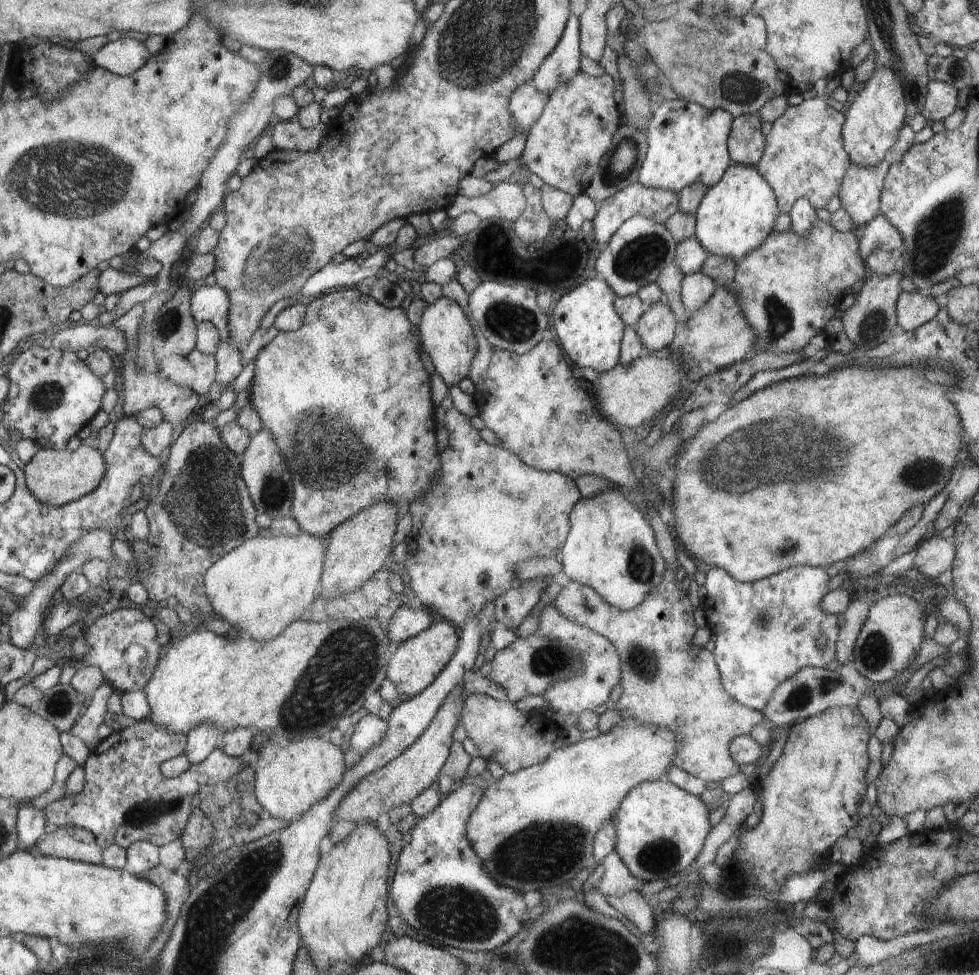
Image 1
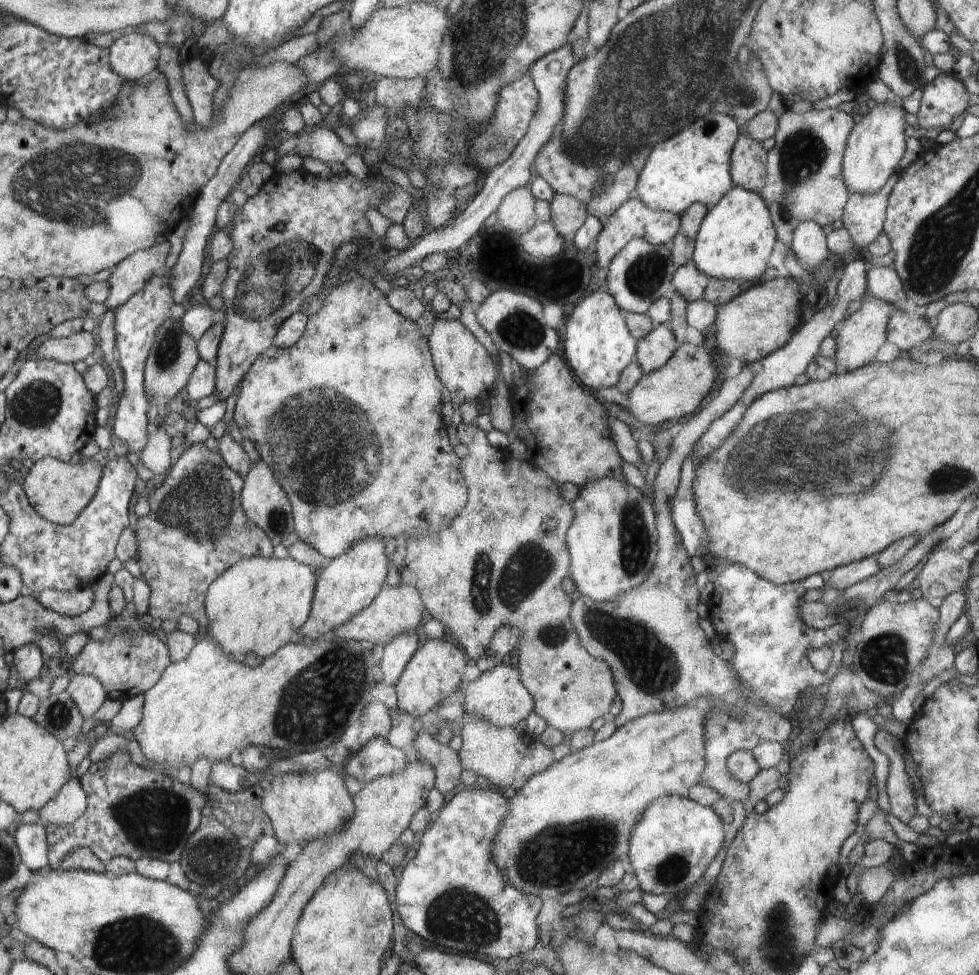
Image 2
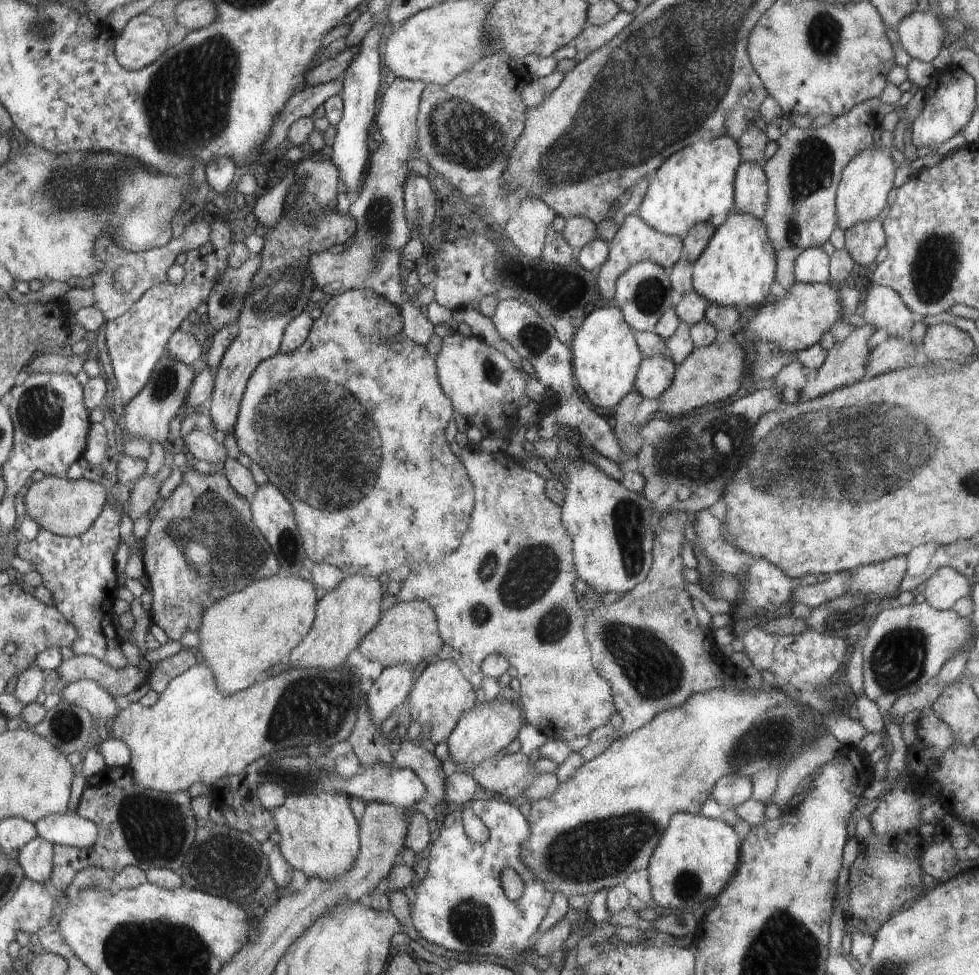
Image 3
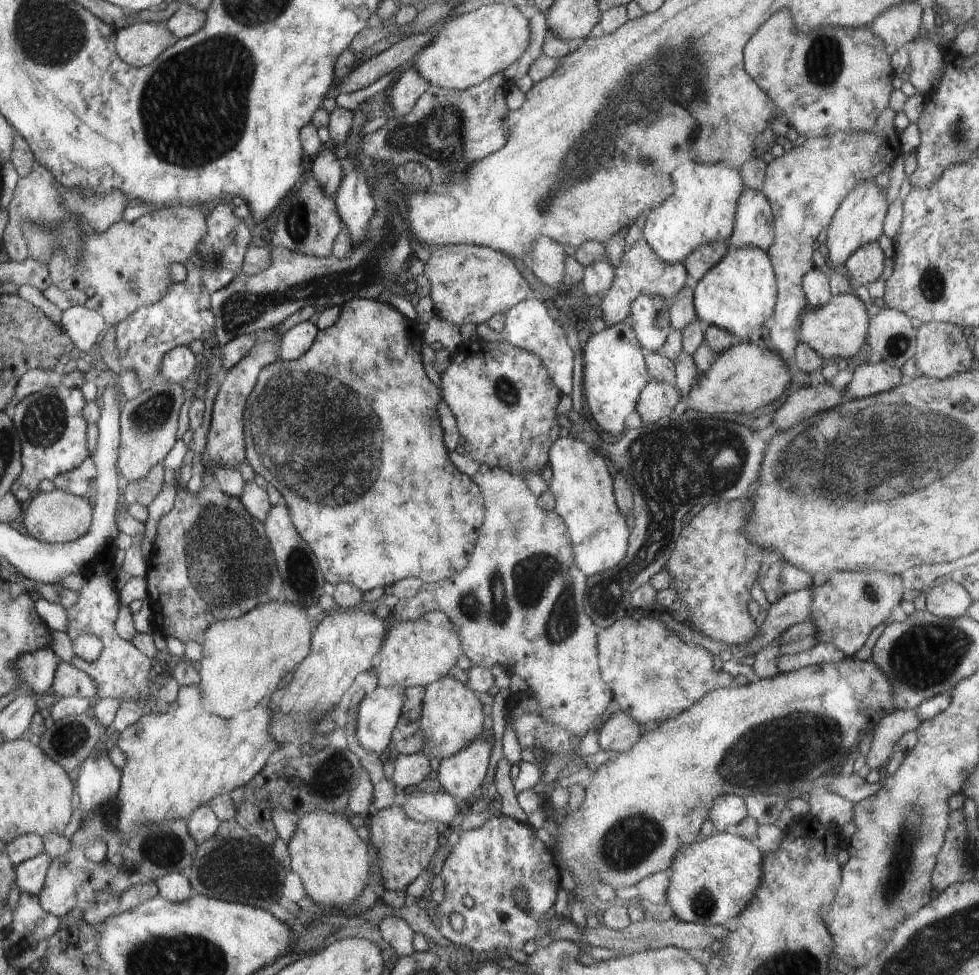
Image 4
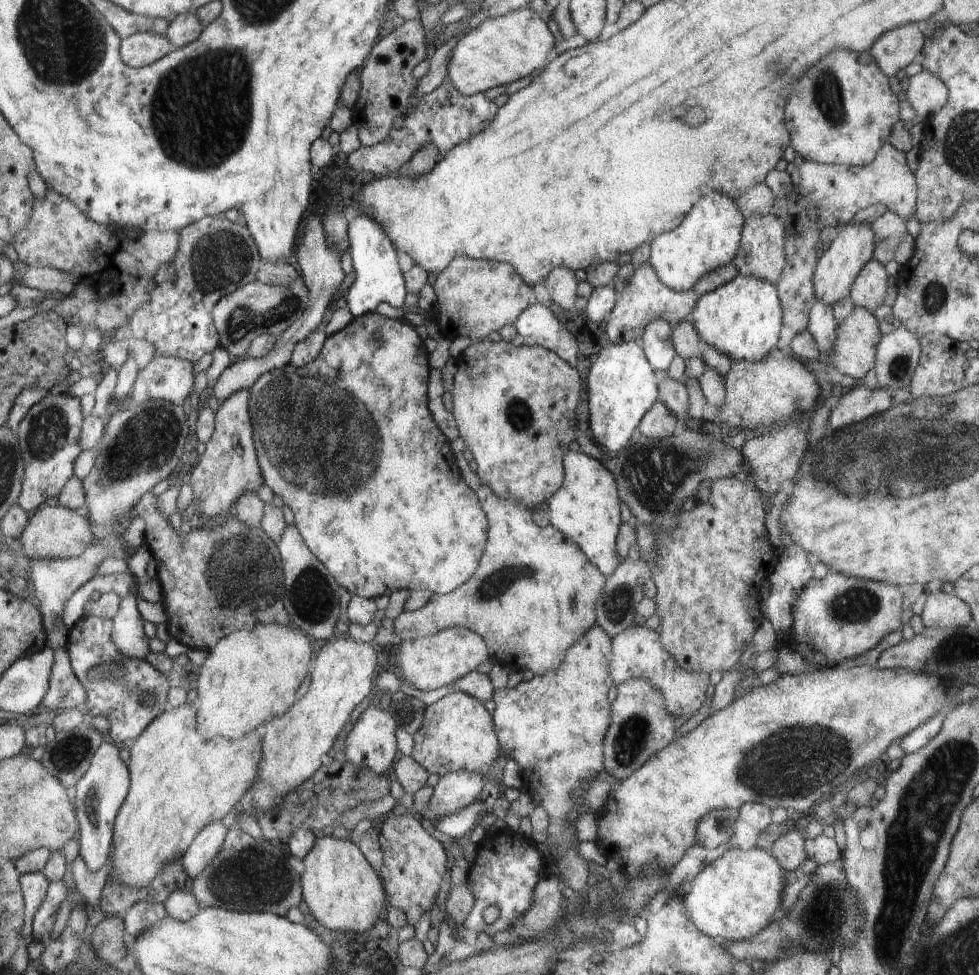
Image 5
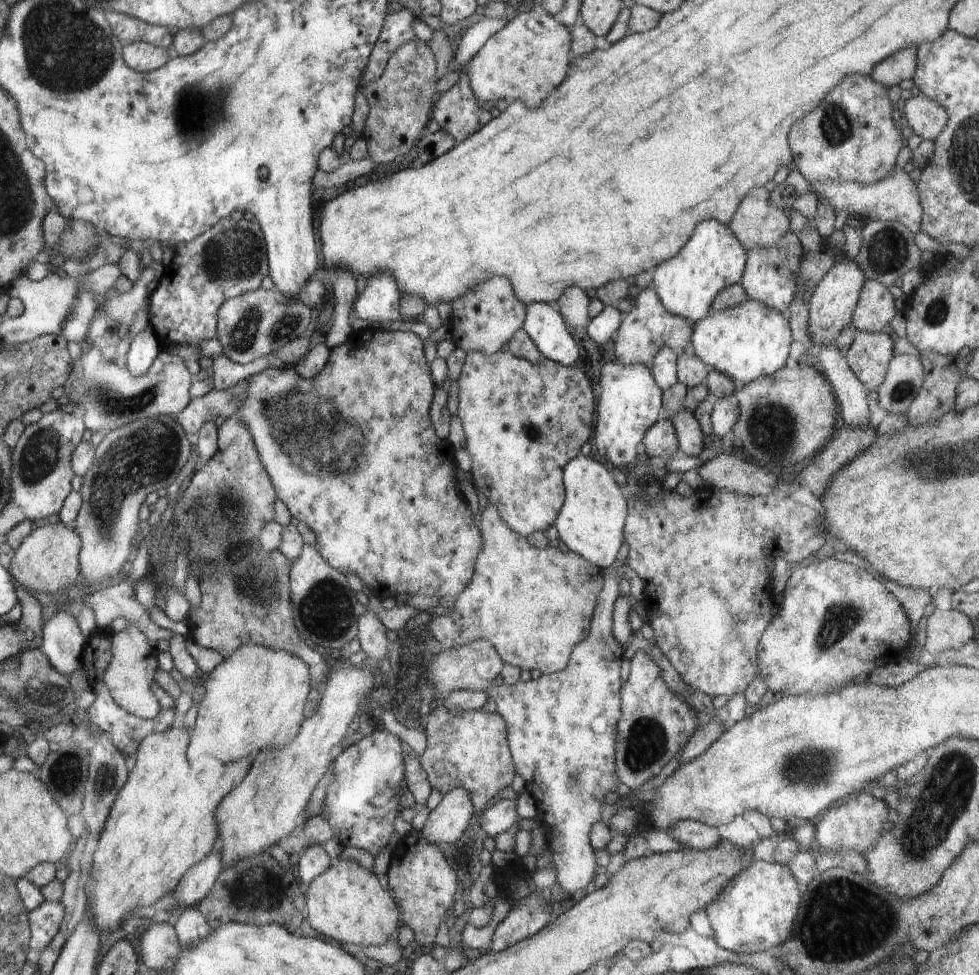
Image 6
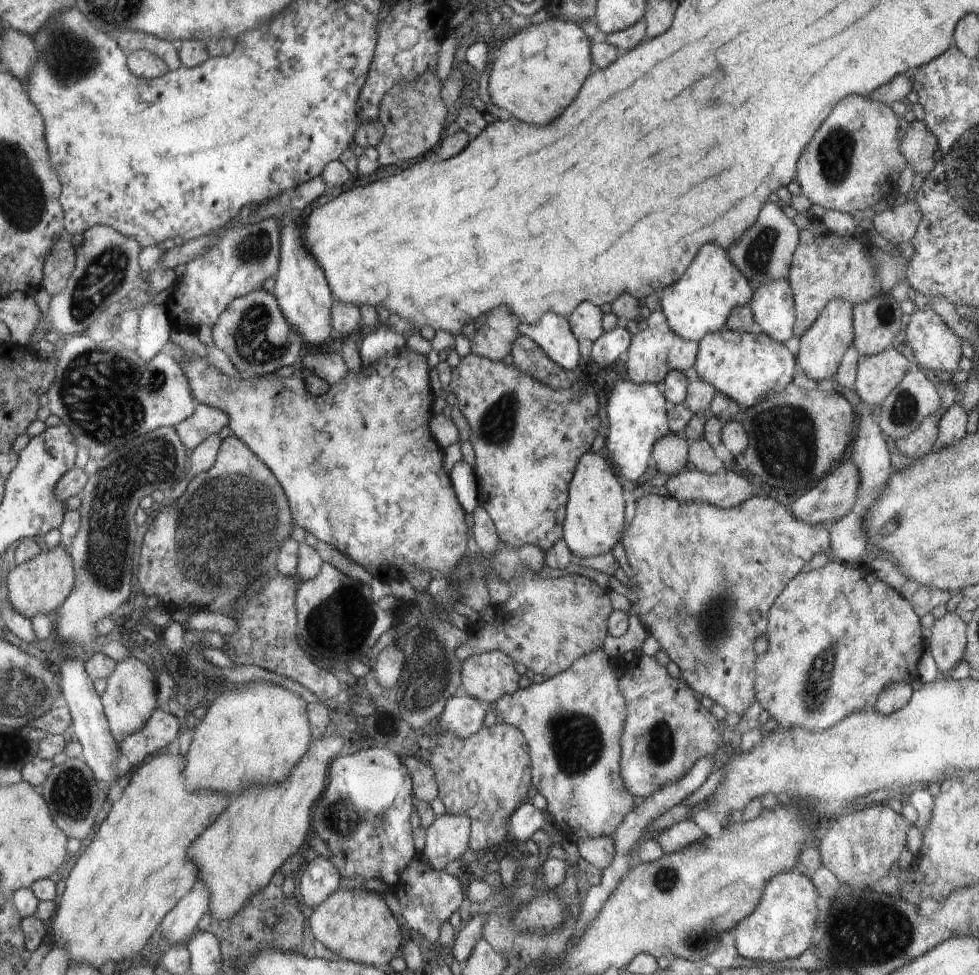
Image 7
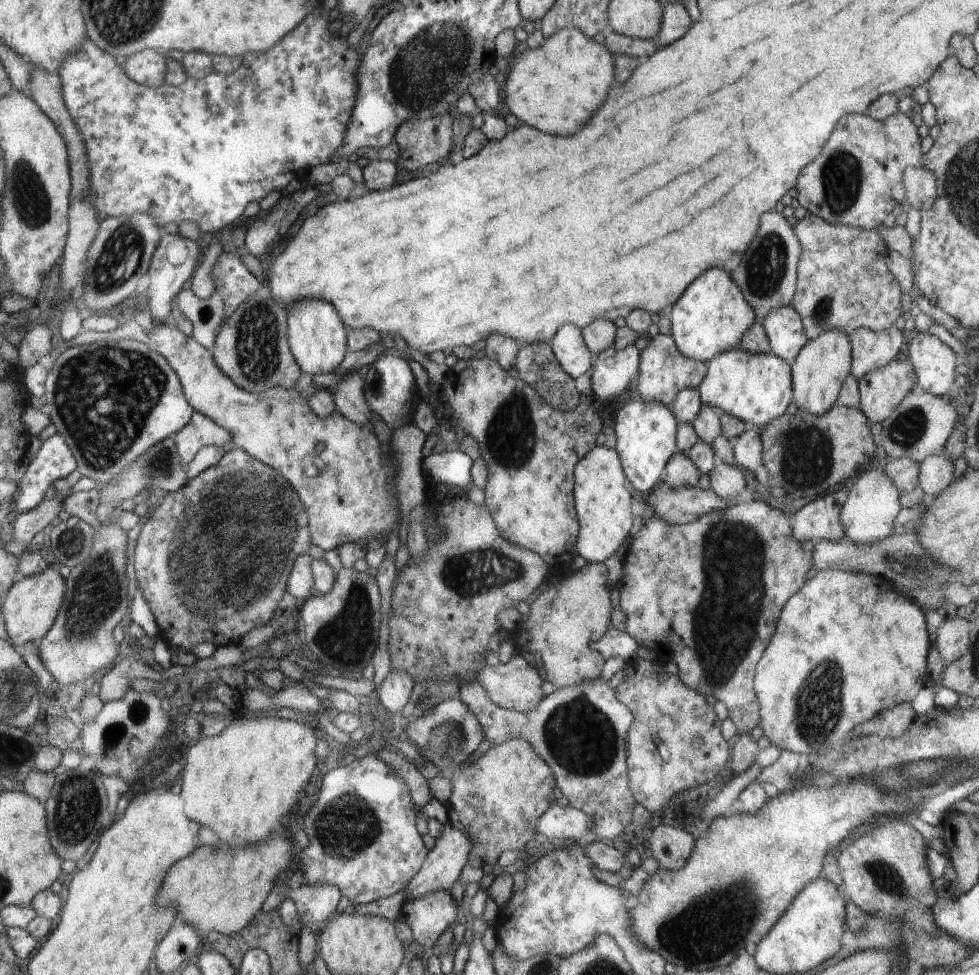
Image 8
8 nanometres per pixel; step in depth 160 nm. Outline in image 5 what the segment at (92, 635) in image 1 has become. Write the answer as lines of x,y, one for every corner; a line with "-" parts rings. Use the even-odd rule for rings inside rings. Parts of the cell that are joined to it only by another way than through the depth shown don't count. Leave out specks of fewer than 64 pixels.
55,648
53,659
48,688
41,703
57,713
84,707
87,694
73,671
67,648

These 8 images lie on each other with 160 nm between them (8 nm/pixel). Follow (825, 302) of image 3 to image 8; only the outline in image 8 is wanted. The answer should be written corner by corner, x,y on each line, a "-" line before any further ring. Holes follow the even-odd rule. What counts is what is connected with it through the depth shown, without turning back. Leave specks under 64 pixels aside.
890,360
886,366
870,370
860,378
859,409
868,421
882,423
916,382
916,372
910,361

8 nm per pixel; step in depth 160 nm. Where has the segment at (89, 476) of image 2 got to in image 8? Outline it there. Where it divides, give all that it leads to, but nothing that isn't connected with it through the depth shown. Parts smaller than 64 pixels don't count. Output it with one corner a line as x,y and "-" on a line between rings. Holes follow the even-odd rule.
52,566
46,568
46,571
41,574
20,577
18,581
15,581
13,587
8,590
2,606
6,632
12,644
18,647
22,647
22,644
26,642
38,644
56,623
57,616
64,606
65,595
66,581

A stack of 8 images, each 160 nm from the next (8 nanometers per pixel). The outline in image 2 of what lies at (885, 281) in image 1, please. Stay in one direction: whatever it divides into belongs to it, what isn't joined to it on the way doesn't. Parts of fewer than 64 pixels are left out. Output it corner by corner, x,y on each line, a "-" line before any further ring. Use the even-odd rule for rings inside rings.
864,293
862,298
862,308
855,314
848,315
840,324
839,333
835,339
837,349
835,352
835,362
842,363
848,371
872,364
872,358
880,350
880,346
886,342
886,331
888,321
893,313
892,306
884,303
883,300
875,299
870,293

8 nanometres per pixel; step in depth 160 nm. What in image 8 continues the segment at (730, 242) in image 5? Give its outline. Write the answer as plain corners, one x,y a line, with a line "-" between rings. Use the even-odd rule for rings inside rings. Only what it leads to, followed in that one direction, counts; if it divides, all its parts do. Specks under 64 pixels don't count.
708,268
696,280
690,282
689,288
682,292
682,297
668,311
671,336
685,356
702,360
712,360
714,356
732,350
741,345
742,336
750,331
750,326
757,320
754,308
732,280
731,274
722,268

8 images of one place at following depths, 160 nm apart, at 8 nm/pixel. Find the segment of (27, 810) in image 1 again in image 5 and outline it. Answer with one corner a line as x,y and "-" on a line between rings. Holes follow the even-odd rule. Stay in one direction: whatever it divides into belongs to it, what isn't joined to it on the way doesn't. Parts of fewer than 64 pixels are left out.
42,873
20,875
21,891
25,893
25,935
26,941
32,941
31,928
37,908
44,902
50,882

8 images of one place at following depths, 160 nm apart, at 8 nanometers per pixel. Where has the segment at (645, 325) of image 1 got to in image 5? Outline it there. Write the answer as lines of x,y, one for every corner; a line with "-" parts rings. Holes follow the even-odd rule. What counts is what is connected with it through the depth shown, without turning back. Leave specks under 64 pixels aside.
658,400
641,420
640,430
647,439
663,439
676,432
677,418
666,404

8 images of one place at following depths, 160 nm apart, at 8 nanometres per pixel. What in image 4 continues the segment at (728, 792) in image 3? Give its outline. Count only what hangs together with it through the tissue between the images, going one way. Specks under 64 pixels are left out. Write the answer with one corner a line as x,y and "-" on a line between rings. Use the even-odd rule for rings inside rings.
722,795
714,800
709,819
721,833
729,826
736,826
747,817
745,798
736,795

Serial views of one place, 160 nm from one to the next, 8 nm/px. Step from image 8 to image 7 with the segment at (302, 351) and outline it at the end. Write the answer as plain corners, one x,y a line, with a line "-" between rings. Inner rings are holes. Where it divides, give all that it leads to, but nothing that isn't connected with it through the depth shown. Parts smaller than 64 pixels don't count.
277,217
281,222
281,256
279,257
279,269
277,270
276,287
273,295
277,297
281,311
289,321
296,334
300,337
303,348
318,346
330,340
332,336
331,309
334,304
334,296
331,288
328,288
324,271
319,262
309,254
303,246
299,236
294,236
294,222
285,217

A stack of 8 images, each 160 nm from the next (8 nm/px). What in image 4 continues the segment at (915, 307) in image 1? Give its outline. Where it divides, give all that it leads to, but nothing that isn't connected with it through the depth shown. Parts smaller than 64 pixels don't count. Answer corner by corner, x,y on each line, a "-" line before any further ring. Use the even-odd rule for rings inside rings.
884,361
879,364
858,365
846,386
841,404
888,392
902,383
902,369
891,367

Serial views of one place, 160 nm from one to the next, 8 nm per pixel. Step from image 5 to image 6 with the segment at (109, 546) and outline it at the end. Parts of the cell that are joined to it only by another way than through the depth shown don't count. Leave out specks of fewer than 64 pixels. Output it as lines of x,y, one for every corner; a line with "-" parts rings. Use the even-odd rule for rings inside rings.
60,603
54,616
43,626
43,641
39,649
50,664
67,679
82,667
83,653
87,642
80,633
80,627
69,612
72,604

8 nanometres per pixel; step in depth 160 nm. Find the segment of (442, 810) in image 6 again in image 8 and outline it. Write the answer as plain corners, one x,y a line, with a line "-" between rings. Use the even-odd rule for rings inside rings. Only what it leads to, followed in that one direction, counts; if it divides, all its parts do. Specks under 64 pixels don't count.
449,823
444,824
429,856
426,856
425,864
422,864
421,871
405,889
405,900
414,900
414,898
420,898
420,896
426,896
432,892
440,892
440,890
451,892
451,888
458,882
460,872
466,866
466,862
469,862
468,837
461,829
454,828

